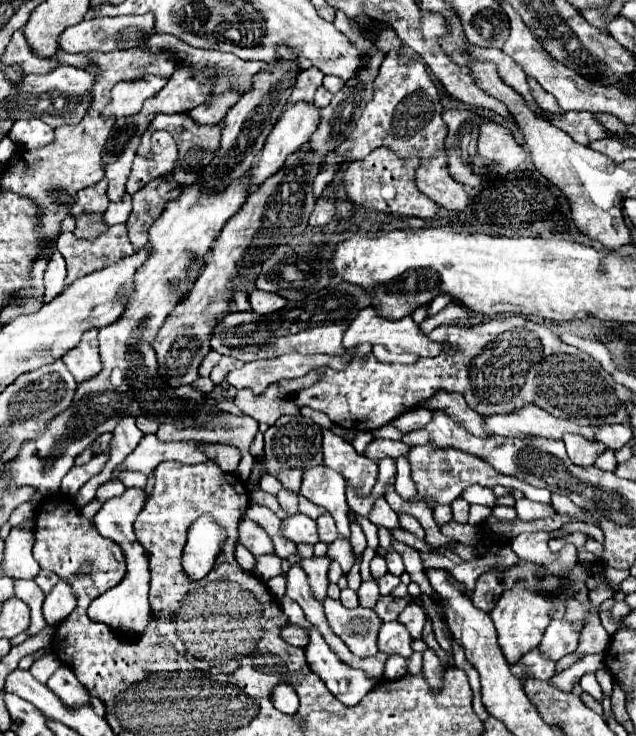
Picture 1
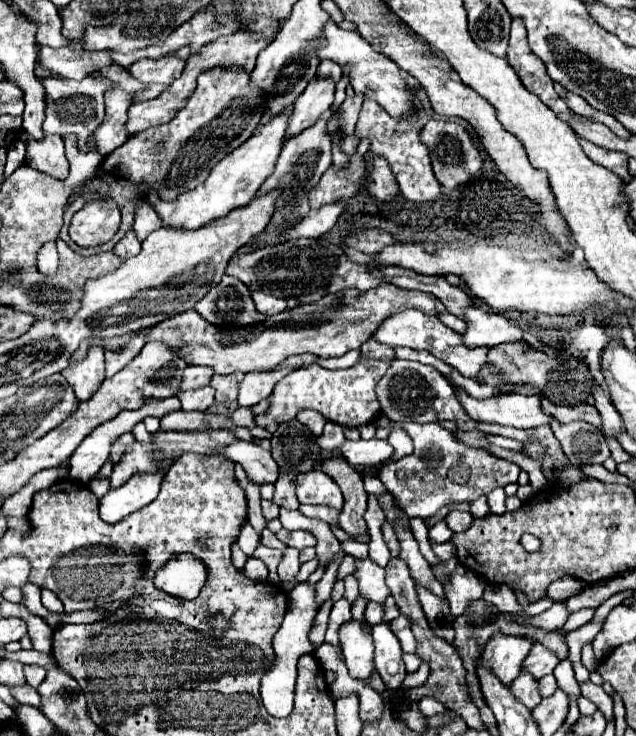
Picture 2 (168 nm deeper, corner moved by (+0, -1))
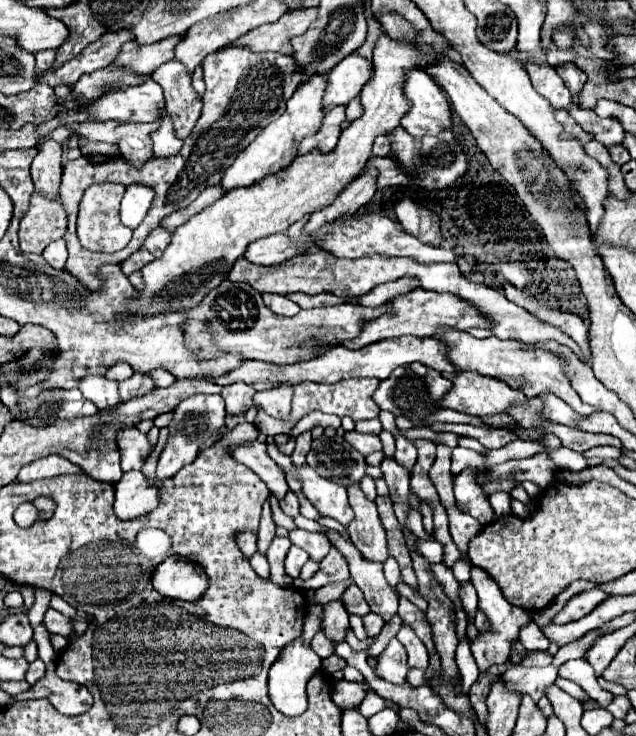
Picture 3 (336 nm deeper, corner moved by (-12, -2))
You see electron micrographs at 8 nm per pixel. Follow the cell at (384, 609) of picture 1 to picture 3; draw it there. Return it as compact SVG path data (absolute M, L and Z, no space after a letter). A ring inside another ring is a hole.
M374 612L366 614L366 616L362 618L362 622L364 622L364 628L366 628L368 638L378 636L378 634L380 634L380 630L382 630L382 626L384 626L384 620L380 620L380 616L374 616Z

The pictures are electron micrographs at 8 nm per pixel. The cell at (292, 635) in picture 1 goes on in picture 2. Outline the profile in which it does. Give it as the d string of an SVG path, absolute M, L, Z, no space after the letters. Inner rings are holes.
M304 581L298 583L292 591L290 591L290 605L288 605L288 613L280 625L280 629L274 635L274 653L276 653L276 661L274 665L266 671L266 675L262 677L262 703L266 707L266 711L274 717L288 717L290 711L294 709L294 685L296 685L296 661L300 655L304 653L314 653L316 645L310 641L310 631L314 625L314 617L318 613L318 603L316 603L316 591L314 585Z

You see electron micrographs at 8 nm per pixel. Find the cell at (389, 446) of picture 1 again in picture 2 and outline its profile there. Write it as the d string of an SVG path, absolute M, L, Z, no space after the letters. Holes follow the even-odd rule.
M360 439L360 441L346 441L340 447L340 453L352 465L382 465L392 457L394 447L388 441L380 439L370 439L370 441Z

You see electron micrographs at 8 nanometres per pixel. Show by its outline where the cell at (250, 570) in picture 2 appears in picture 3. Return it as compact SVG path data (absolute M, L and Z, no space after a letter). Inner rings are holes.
M274 538L266 552L266 558L270 562L270 580L282 586L292 586L292 578L284 572L284 556L288 554L290 544L292 542L288 538Z

